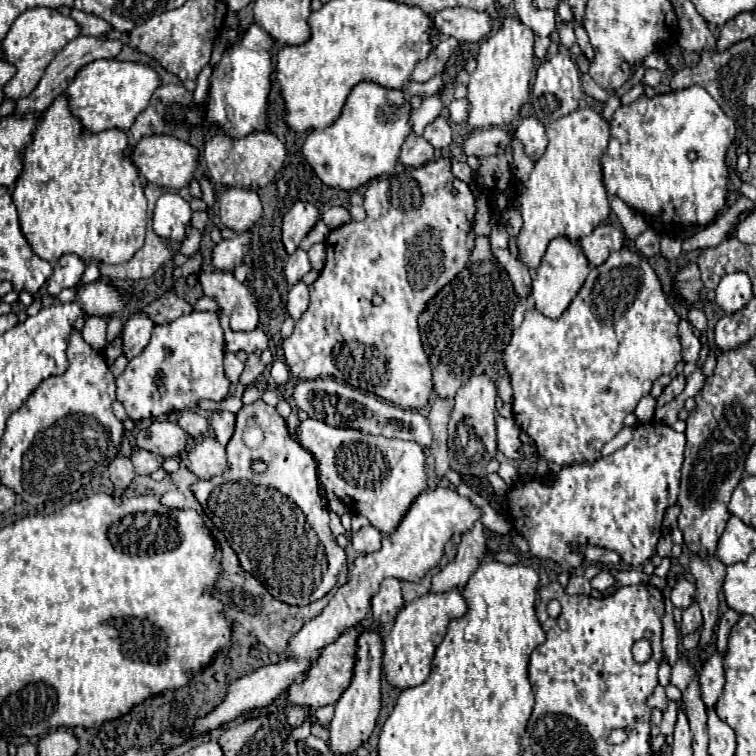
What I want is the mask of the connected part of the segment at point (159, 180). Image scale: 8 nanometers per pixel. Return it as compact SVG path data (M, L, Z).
M152 134L152 136L144 136L138 144L130 146L128 158L132 160L132 164L142 172L142 176L150 184L180 190L184 184L188 184L194 178L194 170L196 170L196 162L198 162L198 150L176 136Z

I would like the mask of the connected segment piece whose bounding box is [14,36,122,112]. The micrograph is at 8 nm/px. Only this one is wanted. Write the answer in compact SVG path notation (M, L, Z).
M78 36L72 42L66 44L66 48L62 52L56 54L56 58L52 60L52 64L46 68L44 78L40 80L40 84L34 88L34 92L28 98L20 98L16 102L16 110L14 112L24 112L24 108L40 108L40 112L48 110L48 106L58 98L58 94L64 92L64 88L68 86L68 82L74 78L74 74L84 66L90 64L94 60L100 58L116 58L122 50L122 42L120 40L110 40L110 38L96 38L96 36Z

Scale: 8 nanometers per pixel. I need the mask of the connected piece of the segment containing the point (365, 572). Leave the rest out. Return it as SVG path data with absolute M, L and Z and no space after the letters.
M438 484L432 492L424 490L412 502L408 512L400 520L398 528L392 534L386 534L382 538L382 548L378 552L372 552L372 554L366 554L366 556L360 556L354 560L352 578L342 588L338 588L338 592L334 594L330 604L322 610L322 614L316 616L314 620L310 620L308 624L304 624L304 628L290 640L288 658L280 664L270 664L270 666L258 668L256 672L232 682L228 688L226 700L214 712L200 718L194 724L196 732L192 732L192 734L204 734L204 732L218 730L220 726L224 726L252 710L270 706L280 696L280 692L286 690L292 682L304 680L304 672L310 668L310 662L316 660L320 648L324 648L326 644L336 640L346 628L352 628L364 620L368 606L370 606L370 598L374 592L378 592L378 586L384 578L394 576L398 580L418 582L430 568L434 568L440 562L440 558L444 554L444 544L454 534L464 534L464 532L472 530L474 522L478 522L480 518L482 518L482 510L470 498L460 496L452 484L446 484L446 486Z

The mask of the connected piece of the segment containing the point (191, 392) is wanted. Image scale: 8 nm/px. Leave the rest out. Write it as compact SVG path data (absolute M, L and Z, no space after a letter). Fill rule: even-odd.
M192 310L168 326L156 326L148 346L132 358L126 370L116 378L118 402L126 408L130 420L158 418L170 412L196 410L198 400L224 400L230 382L224 376L224 332L218 312Z

